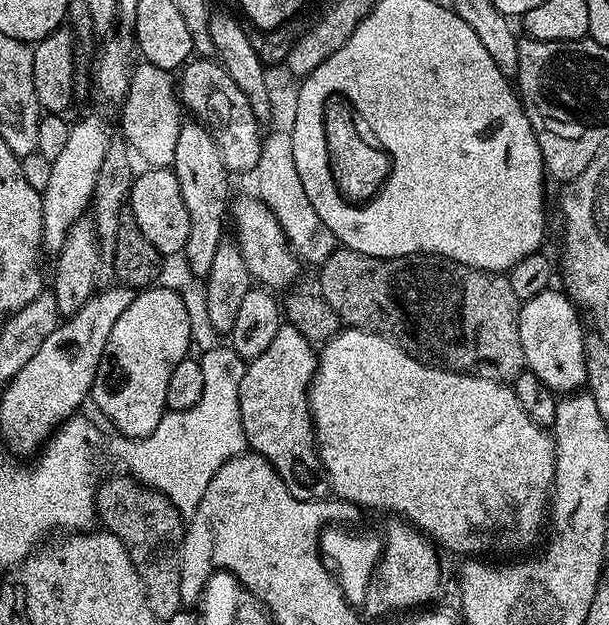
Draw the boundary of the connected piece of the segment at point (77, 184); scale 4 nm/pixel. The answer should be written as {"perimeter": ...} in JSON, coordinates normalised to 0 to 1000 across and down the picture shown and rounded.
{"perimeter":[[[143,184],[115,198],[102,243],[84,258],[80,296],[74,296],[67,307],[72,403],[95,405],[100,392],[107,392],[107,379],[117,362],[144,336],[159,296],[159,277],[166,277],[166,258],[172,254],[172,245],[184,226],[182,203],[163,184]]]}

